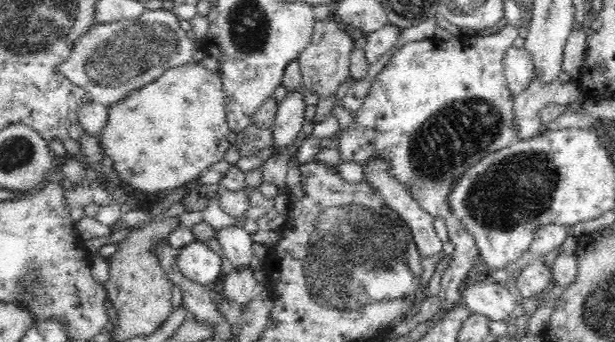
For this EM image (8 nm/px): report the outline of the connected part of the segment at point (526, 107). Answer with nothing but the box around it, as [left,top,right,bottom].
[513,74,588,142]

